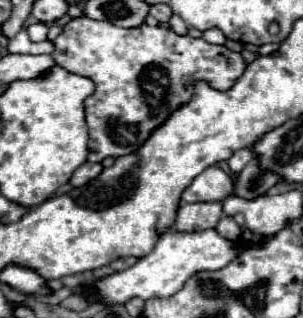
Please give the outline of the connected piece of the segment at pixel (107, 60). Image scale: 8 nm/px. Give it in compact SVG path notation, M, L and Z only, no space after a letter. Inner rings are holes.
M88 16L64 24L62 34L54 40L54 52L50 56L58 66L90 78L96 86L94 94L84 102L90 132L90 162L102 162L108 156L118 158L138 150L140 140L146 140L170 112L190 100L196 80L206 80L210 86L226 90L246 68L238 52L208 44L204 38L178 36L172 28L152 28L148 24L118 28Z

